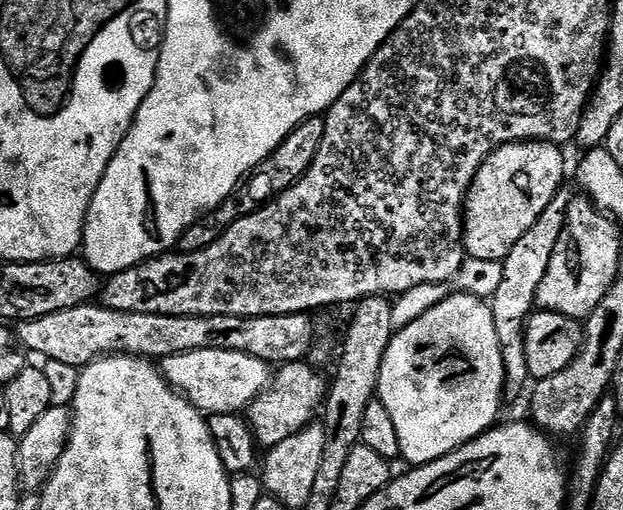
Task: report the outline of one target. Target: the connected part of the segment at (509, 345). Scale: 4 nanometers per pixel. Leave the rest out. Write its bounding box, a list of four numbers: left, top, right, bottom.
[490,187,574,402]

